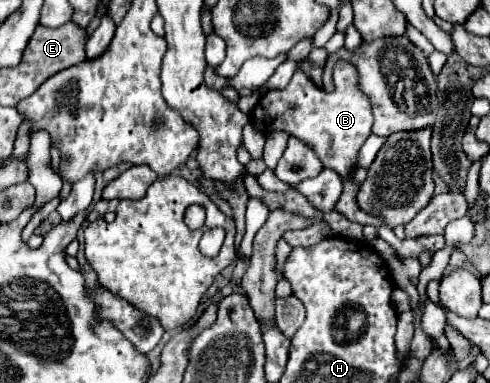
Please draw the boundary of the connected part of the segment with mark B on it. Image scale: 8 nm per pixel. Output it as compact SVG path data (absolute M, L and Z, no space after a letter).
M296 70L290 84L284 90L266 92L256 108L252 110L254 126L266 134L284 130L290 136L296 136L310 144L324 168L338 172L342 178L348 178L356 168L356 156L360 146L370 136L372 128L372 110L370 102L358 88L336 88L332 94L314 88L314 84L306 78L304 72Z

